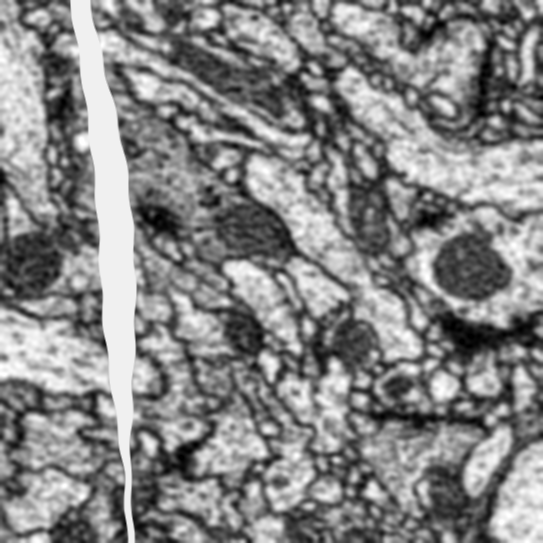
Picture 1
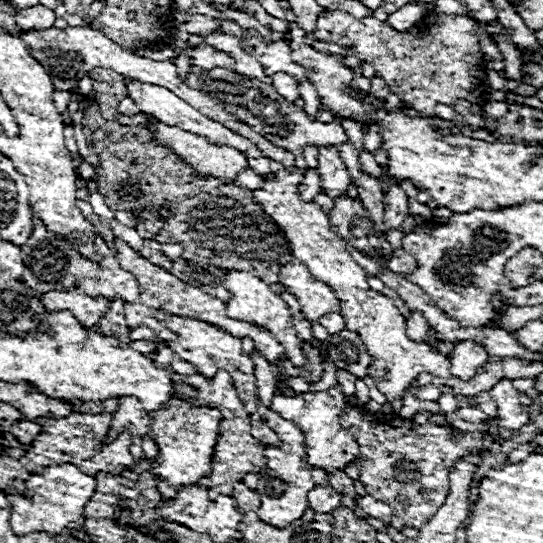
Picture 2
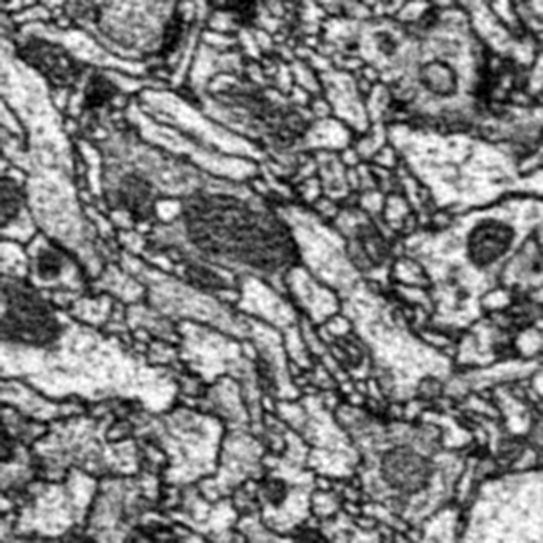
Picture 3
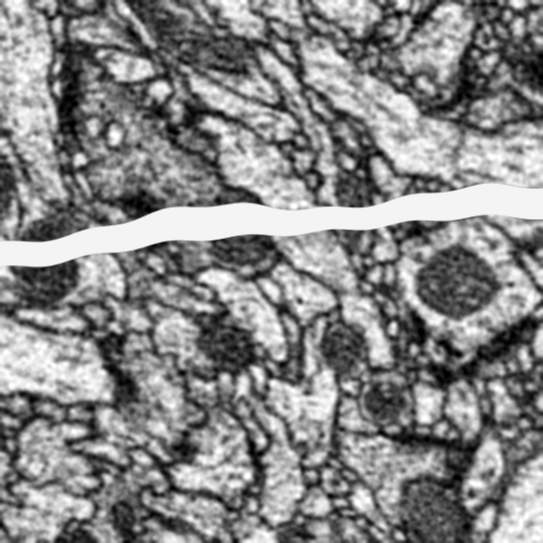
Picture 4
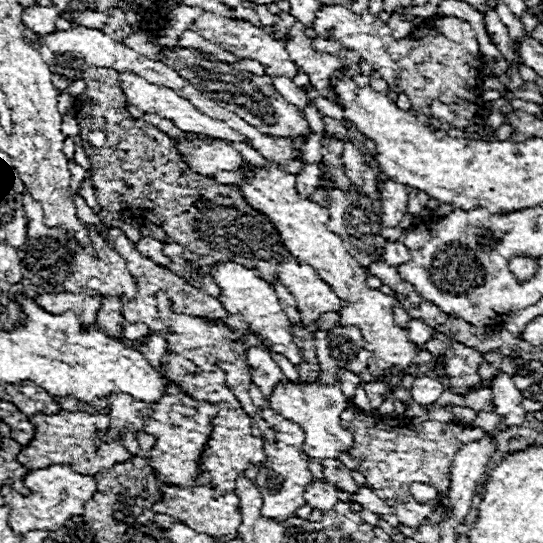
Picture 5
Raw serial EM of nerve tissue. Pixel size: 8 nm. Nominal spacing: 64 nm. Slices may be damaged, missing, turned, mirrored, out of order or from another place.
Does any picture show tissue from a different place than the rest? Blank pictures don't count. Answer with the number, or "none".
none

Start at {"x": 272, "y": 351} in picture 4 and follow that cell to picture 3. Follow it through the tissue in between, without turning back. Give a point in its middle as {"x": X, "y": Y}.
{"x": 257, "y": 298}

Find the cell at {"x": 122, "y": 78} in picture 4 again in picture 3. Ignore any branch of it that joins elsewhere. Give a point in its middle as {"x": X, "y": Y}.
{"x": 166, "y": 105}

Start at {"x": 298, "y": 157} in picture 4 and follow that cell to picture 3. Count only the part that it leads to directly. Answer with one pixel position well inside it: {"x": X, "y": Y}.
{"x": 310, "y": 188}

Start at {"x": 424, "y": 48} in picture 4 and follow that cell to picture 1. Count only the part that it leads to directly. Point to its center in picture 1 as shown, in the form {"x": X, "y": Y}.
{"x": 455, "y": 64}

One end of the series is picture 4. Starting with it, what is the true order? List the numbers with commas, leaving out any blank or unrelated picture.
4, 1, 5, 2, 3

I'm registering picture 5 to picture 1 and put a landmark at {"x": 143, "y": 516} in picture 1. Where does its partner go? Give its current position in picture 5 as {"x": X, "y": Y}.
{"x": 141, "y": 516}

